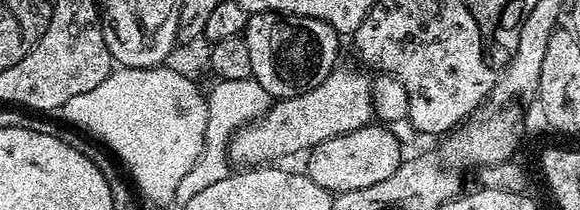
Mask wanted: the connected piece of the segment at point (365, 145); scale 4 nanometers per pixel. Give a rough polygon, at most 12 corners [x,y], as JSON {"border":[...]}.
{"border":[[385,125],[331,137],[304,170],[330,193],[367,189],[403,162]]}

